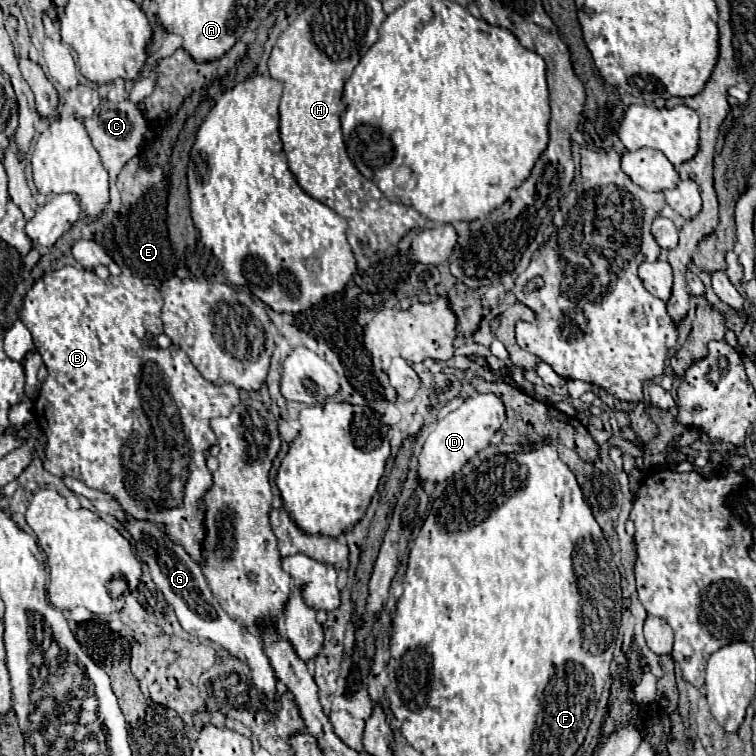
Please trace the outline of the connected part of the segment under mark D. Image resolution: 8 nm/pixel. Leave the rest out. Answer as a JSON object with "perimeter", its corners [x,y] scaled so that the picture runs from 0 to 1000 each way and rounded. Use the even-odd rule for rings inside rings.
{"perimeter":[[[627,521],[624,526],[614,529],[608,540],[587,550],[577,566],[566,574],[566,579],[558,587],[558,595],[553,601],[550,614],[550,630],[558,638],[587,638],[608,624],[608,619],[627,606],[638,593],[643,593],[656,574],[656,569],[669,556],[664,529],[653,521]]]}

